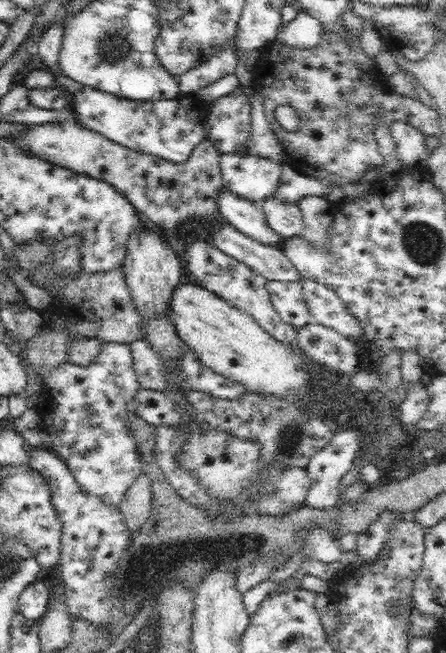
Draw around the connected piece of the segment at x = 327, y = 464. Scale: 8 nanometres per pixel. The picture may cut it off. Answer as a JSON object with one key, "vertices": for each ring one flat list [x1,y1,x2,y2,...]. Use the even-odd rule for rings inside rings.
{"vertices":[[345,424,333,432,331,442,315,456,312,456,310,463,305,468,308,479,311,481,311,488,308,497,306,497,306,505,320,510,335,506,339,499,342,478,344,478,347,470,357,458,362,443,363,439,360,432,351,430]]}

